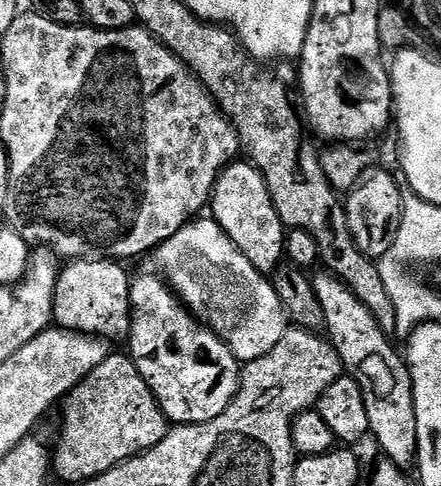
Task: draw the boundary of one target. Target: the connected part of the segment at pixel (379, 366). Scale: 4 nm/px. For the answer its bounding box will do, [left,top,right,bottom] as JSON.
[312,273,419,469]

